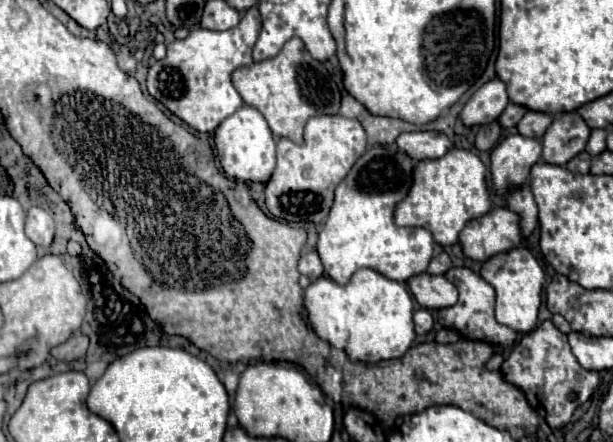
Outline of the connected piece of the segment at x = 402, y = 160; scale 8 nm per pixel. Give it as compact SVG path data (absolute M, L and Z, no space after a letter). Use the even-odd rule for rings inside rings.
M394 146L370 148L352 166L348 176L338 184L330 216L318 234L318 254L324 272L338 284L346 284L360 268L372 268L382 276L406 282L426 272L434 240L424 228L396 228L394 206L408 194L414 162Z

